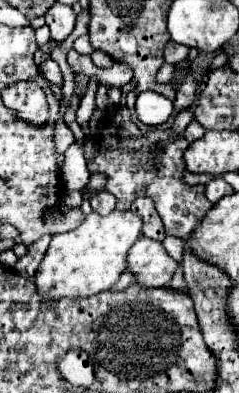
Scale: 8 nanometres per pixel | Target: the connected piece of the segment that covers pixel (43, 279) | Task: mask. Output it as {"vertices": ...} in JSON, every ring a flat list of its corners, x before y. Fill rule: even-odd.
{"vertices":[[114,210,110,212,110,216,100,216,92,212,76,230,54,234,50,248,46,250,34,276,38,292,44,300,60,300,88,298,108,290,126,270,126,254,140,238,140,230,142,220,138,220,138,216,134,216,130,210]]}

